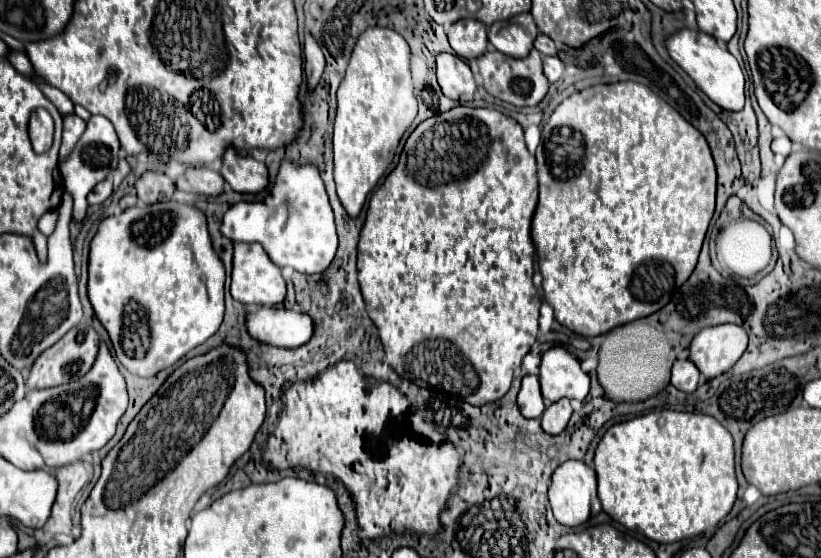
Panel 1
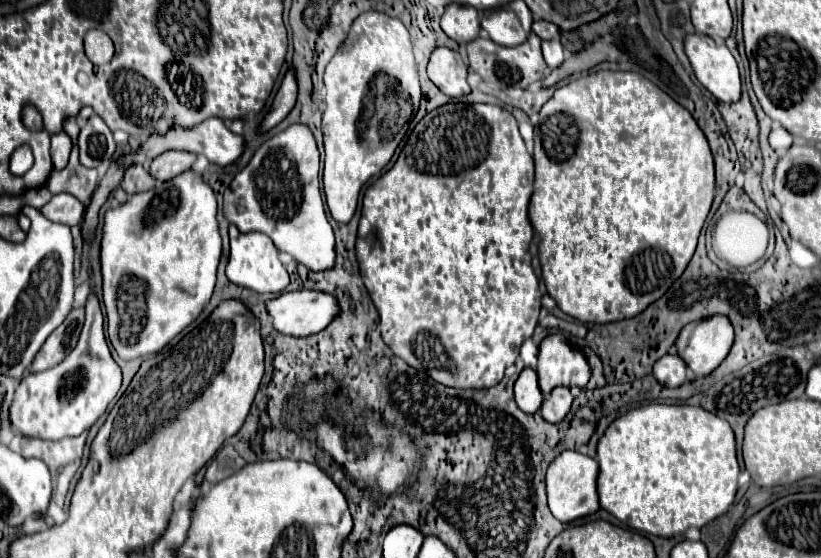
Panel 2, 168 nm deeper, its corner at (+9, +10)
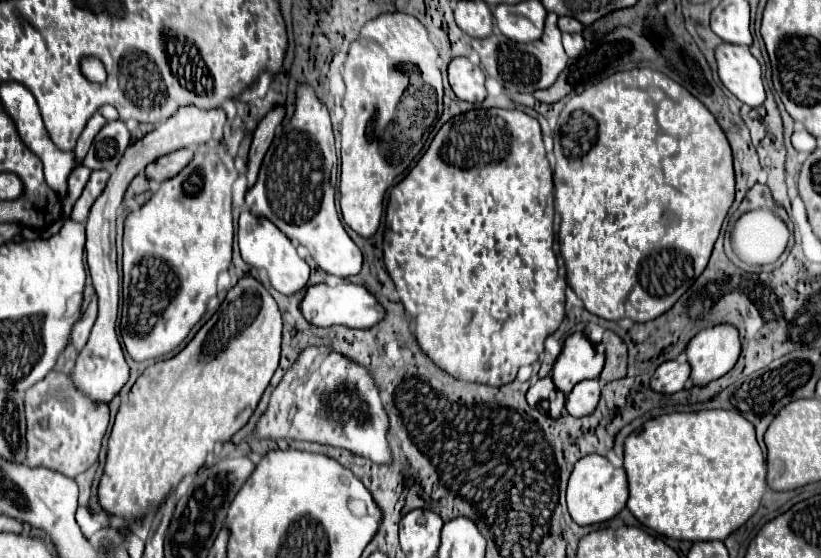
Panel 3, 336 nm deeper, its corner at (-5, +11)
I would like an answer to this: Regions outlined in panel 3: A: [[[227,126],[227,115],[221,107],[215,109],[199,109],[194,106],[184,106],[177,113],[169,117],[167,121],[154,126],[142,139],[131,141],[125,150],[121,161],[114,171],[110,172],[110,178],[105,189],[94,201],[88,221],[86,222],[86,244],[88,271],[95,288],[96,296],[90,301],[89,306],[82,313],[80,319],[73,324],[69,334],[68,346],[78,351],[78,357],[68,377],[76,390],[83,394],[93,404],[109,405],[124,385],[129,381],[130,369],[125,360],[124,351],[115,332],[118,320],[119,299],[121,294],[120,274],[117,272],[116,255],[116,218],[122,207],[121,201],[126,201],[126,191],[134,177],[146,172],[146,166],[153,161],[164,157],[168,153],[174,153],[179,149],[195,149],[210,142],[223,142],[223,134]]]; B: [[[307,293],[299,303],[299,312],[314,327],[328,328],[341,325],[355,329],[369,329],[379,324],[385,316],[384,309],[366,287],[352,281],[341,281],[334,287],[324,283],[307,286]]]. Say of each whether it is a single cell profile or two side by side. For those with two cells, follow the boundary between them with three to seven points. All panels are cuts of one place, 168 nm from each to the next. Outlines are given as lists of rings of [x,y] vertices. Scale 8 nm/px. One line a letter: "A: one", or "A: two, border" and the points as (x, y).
A: two, border (95, 296), (97, 299), (97, 315), (86, 343), (78, 352)
B: one

